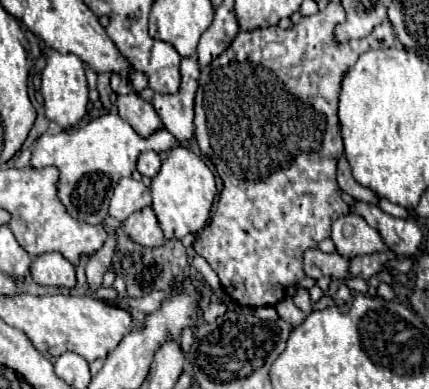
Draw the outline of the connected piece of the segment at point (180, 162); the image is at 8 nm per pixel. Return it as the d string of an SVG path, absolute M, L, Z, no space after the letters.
M178 145L164 153L162 169L152 179L152 209L160 221L166 239L184 239L190 233L198 233L208 217L216 197L216 179L208 165L188 147Z

